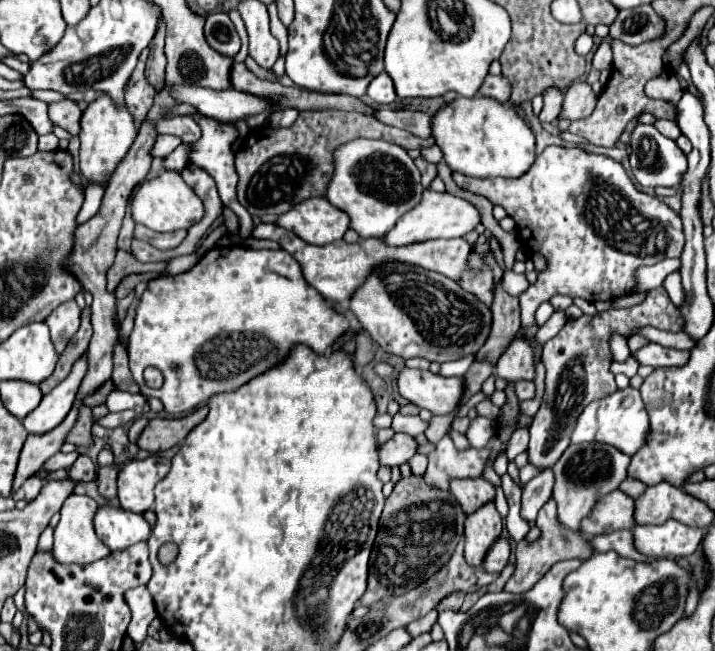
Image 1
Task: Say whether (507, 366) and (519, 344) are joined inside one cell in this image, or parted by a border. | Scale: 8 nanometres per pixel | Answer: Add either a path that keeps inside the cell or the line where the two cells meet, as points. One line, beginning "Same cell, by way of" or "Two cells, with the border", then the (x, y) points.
Same cell, by way of (519, 357)

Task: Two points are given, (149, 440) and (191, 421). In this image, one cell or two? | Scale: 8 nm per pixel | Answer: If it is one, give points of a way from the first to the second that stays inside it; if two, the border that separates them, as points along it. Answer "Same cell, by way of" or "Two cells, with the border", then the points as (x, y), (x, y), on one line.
Same cell, by way of (170, 439)

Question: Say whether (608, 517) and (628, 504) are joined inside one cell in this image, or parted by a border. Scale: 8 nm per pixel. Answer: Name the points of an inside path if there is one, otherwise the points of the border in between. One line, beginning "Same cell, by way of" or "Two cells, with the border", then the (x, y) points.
Same cell, by way of (614, 503)

